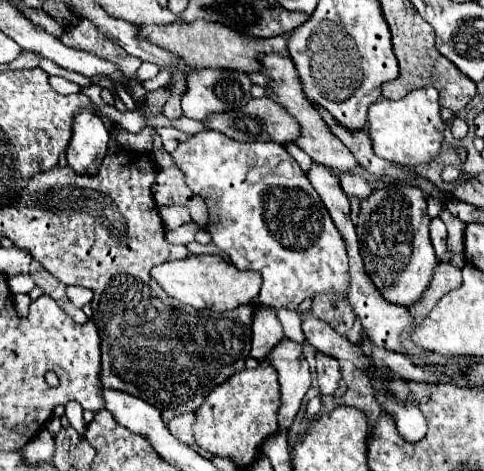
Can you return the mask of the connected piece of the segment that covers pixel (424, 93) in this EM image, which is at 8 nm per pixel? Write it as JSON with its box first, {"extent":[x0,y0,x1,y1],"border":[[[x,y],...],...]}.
{"extent":[369,87,445,167],"border":[[[431,87],[413,89],[399,101],[379,99],[369,107],[369,133],[377,157],[399,163],[403,167],[417,167],[431,163],[443,147],[445,123],[439,115],[437,93]]]}

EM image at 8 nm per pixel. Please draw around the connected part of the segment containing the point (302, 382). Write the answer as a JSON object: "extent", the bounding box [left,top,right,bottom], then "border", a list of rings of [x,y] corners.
{"extent":[267,339,311,427],"border":[[[289,339],[281,341],[267,357],[279,373],[281,385],[281,409],[277,413],[279,425],[289,427],[301,407],[303,395],[311,387],[311,371],[303,357],[301,345]]]}

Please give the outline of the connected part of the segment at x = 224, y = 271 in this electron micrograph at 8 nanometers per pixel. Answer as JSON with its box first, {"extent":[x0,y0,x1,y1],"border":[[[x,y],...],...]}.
{"extent":[151,255,259,311],"border":[[[189,255],[181,261],[167,261],[153,267],[151,277],[169,297],[195,309],[231,311],[239,305],[251,303],[259,293],[259,273],[243,273],[223,261],[221,255]]]}

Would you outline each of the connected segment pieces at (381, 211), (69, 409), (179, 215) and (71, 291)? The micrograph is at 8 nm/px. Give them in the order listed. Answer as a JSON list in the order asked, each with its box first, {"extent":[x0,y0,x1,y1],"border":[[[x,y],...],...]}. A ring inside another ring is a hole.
[{"extent":[357,185,437,305],"border":[[[399,185],[399,189],[379,189],[375,191],[375,197],[361,203],[357,237],[365,271],[383,299],[393,305],[415,305],[427,291],[433,269],[437,267],[437,257],[429,241],[429,217],[425,207],[427,201],[423,193],[409,185]]]},{"extent":[65,403,86,437],"border":[[[67,403],[65,405],[65,415],[69,420],[70,425],[82,437],[85,431],[86,423],[83,419],[83,409],[79,403]]]},{"extent":[159,205,191,231],"border":[[[167,205],[167,207],[161,207],[161,209],[159,209],[159,215],[161,215],[163,225],[165,225],[167,231],[177,229],[177,227],[181,227],[183,223],[189,223],[189,221],[191,221],[189,211],[187,211],[187,207],[183,207],[183,205]]]},{"extent":[67,287,93,307],"border":[[[67,287],[67,297],[75,307],[83,307],[83,305],[91,303],[93,291],[85,289],[85,287]]]}]

